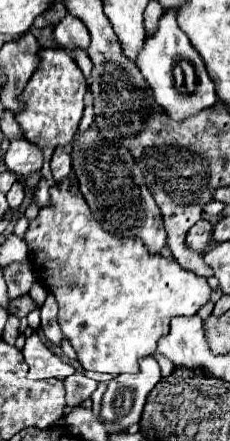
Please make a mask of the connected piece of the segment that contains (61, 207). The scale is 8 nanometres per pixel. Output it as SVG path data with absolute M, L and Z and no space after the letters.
M71 177L59 181L49 189L51 205L41 207L39 215L29 221L29 229L23 241L29 245L29 257L33 259L37 281L55 295L59 305L59 325L79 355L83 369L101 373L135 373L139 371L139 359L153 355L159 337L169 333L169 321L173 317L191 317L201 305L209 301L211 289L207 279L183 269L175 259L165 259L159 253L149 253L143 241L137 237L119 237L107 233L89 211L79 189Z

